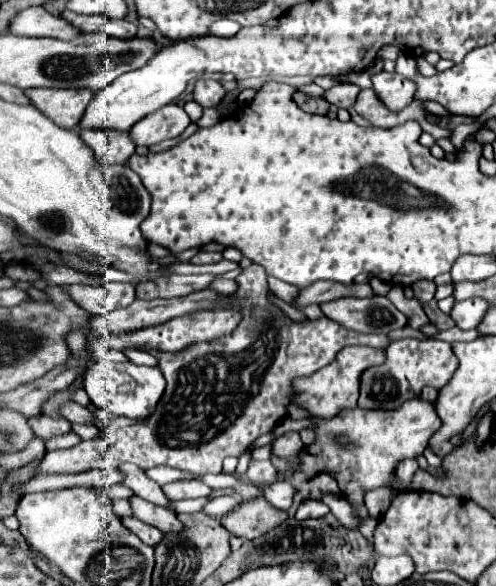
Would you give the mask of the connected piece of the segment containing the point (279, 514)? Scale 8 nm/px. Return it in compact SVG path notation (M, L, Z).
M256 496L252 500L242 500L232 512L224 514L220 522L232 536L242 540L260 538L260 534L268 534L282 522L288 520L284 510L276 510L264 496Z

